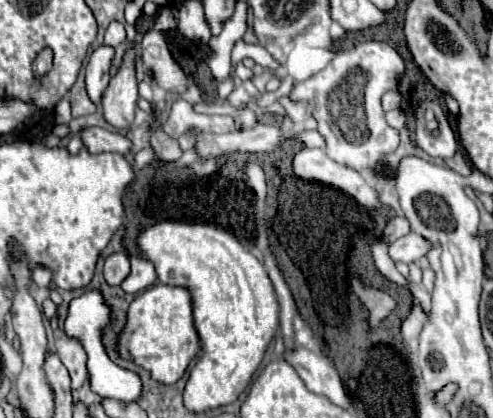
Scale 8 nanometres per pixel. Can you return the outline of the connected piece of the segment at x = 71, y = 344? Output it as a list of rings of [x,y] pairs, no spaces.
[[[60,333],[54,341],[56,353],[62,359],[62,363],[66,365],[66,369],[70,371],[72,377],[72,389],[80,389],[82,383],[88,379],[88,369],[86,369],[86,351],[82,347],[82,343],[74,337],[68,337],[64,333]]]

